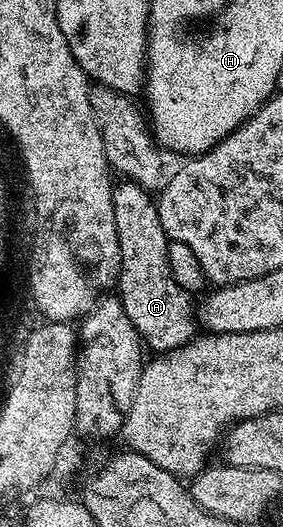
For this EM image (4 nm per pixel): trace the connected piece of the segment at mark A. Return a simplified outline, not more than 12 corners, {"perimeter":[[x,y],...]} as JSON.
{"perimeter":[[112,192],[117,297],[154,352],[195,337],[196,306],[172,280],[158,203]]}

